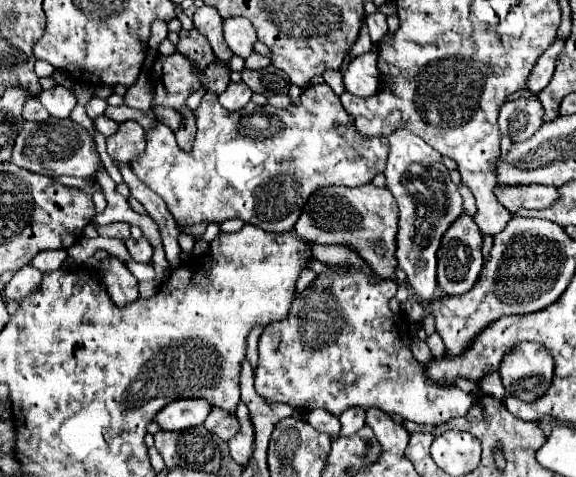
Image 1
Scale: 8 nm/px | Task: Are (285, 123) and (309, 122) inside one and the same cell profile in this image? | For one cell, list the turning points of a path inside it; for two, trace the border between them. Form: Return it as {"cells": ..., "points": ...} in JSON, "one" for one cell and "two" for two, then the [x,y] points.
{"cells":"one","points":[[297,120]]}

